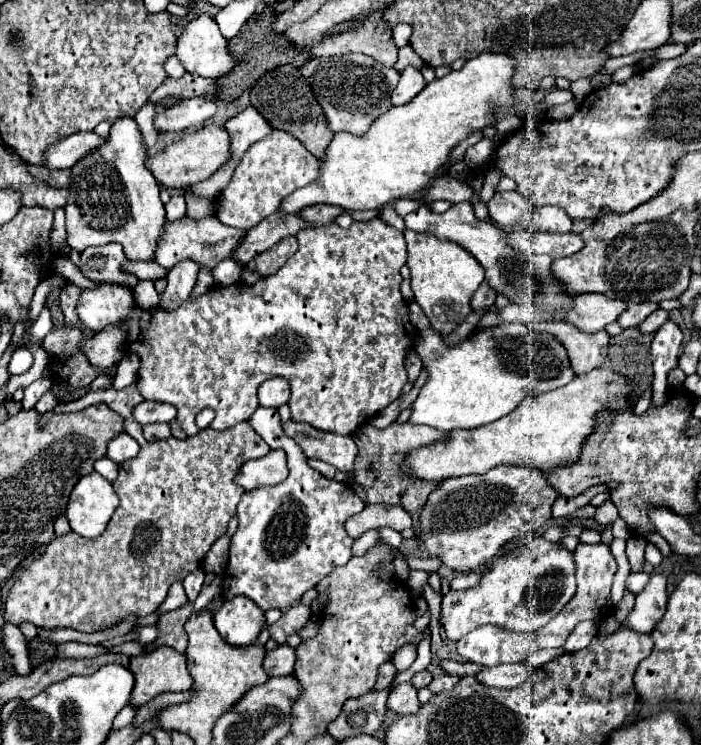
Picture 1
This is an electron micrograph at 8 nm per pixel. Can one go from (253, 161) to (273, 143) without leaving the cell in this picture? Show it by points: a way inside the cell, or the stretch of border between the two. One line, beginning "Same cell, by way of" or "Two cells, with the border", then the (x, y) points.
Same cell, by way of (263, 149)

